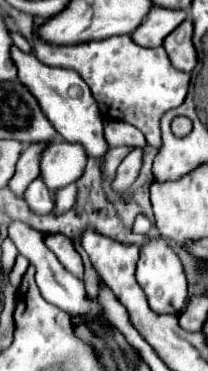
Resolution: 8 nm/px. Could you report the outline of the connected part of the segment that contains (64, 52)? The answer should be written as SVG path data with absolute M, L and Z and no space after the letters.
M45 18L33 20L33 52L47 66L75 70L91 88L93 98L99 104L101 116L107 120L123 120L133 124L145 134L145 140L153 148L161 148L159 120L167 110L177 108L189 88L189 74L171 66L171 60L163 46L143 48L133 42L131 36L111 36L105 40L89 40L71 46L55 46L37 36L37 28Z

